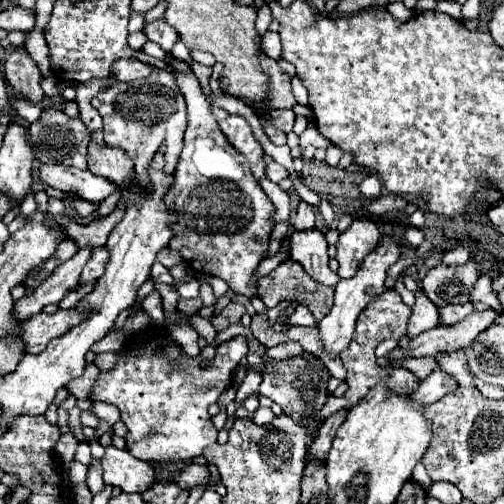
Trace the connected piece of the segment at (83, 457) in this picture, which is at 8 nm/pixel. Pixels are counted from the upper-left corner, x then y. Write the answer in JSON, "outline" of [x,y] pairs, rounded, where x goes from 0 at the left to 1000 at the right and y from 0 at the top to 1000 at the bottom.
{"outline":[[[167,871],[167,875],[155,879],[155,891],[151,891],[151,915],[175,923],[179,911],[183,911],[183,903],[179,903],[179,875]]]}

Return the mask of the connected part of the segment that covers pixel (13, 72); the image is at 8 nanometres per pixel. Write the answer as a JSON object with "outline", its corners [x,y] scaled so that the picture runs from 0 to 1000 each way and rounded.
{"outline":[[[48,97],[28,101],[12,117],[8,153],[40,192],[48,192],[56,200],[83,200],[87,196],[87,181],[79,173],[83,145]]]}

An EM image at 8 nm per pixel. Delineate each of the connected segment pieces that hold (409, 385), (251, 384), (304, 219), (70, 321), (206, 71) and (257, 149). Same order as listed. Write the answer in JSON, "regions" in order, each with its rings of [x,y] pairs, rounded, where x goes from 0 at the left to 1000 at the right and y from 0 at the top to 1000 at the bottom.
{"regions":[[[[766,577],[754,589],[742,589],[726,605],[726,613],[718,617],[718,625],[706,637],[706,661],[698,669],[694,688],[675,700],[675,712],[679,712],[687,736],[690,736],[690,748],[687,748],[690,776],[675,792],[647,796],[643,808],[635,812],[639,815],[635,827],[655,827],[655,819],[667,819],[675,812],[694,812],[694,808],[710,804],[722,792],[722,784],[738,768],[746,768],[750,760],[762,760],[782,780],[821,780],[829,772],[833,752],[813,732],[806,732],[806,728],[754,728],[746,720],[746,704],[742,704],[742,692],[762,673],[786,673],[786,677],[794,677],[806,665],[806,641],[810,641],[813,621],[817,621],[817,613],[798,601],[798,593],[794,593],[794,585],[786,577]]],[[[492,732],[488,752],[484,752],[484,760],[472,768],[472,780],[468,780],[468,792],[464,792],[464,796],[468,796],[472,804],[480,804],[488,788],[496,788],[496,784],[512,784],[512,768],[516,768],[516,760],[520,760],[520,748],[516,748],[512,740],[504,740],[500,732]]],[[[595,395],[591,419],[583,427],[583,454],[615,454],[623,446],[623,411]]],[[[119,613],[111,625],[75,621],[75,625],[44,637],[40,669],[52,685],[52,700],[63,700],[63,704],[83,700],[83,692],[91,692],[91,685],[103,669],[115,669],[119,661],[135,657],[135,649],[151,645],[151,637],[159,637],[159,629],[151,629],[151,621],[143,621],[143,613]]],[[[391,123],[373,125],[373,129],[377,129],[389,153],[393,153],[405,188],[415,190],[419,185],[415,159],[423,143],[423,133],[407,131]]],[[[452,232],[437,240],[437,256],[448,268],[448,276],[460,284],[460,292],[492,315],[500,347],[508,355],[520,355],[524,331],[528,331],[528,323],[520,319],[524,300],[520,300],[520,288],[504,276],[496,248],[480,232]]]]}

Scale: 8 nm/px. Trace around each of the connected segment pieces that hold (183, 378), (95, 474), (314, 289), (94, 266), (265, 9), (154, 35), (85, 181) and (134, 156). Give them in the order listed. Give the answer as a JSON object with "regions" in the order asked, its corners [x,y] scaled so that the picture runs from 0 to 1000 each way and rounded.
{"regions":[[[[306,657],[262,669],[254,700],[238,708],[214,740],[198,740],[183,772],[183,792],[226,800],[238,812],[242,835],[254,847],[250,891],[266,907],[298,919],[377,915],[429,879],[433,851],[417,835],[413,808],[456,768],[460,740],[476,712],[488,708],[492,685],[484,669],[460,669],[429,688],[429,708],[409,732],[397,728],[397,708],[377,712],[369,704],[353,728],[341,728],[321,708],[321,696]]],[[[183,911],[183,919],[175,923],[175,950],[171,950],[171,958],[175,958],[183,978],[194,978],[194,970],[206,966],[206,954],[202,954],[202,915]]],[[[567,514],[563,522],[556,522],[540,542],[516,550],[512,562],[516,593],[532,613],[556,605],[560,597],[587,597],[607,605],[635,637],[659,609],[663,573],[627,562],[583,514]]],[[[198,490],[187,506],[183,506],[183,518],[175,518],[175,526],[167,530],[163,538],[163,550],[159,550],[159,565],[183,558],[183,554],[194,554],[198,542],[206,542],[206,518],[214,518],[214,502],[206,502],[206,490]]],[[[530,6],[512,20],[510,38],[506,42],[506,52],[512,67],[520,73],[534,58],[534,50],[542,40],[540,26]]],[[[313,38],[313,42],[298,46],[298,50],[290,50],[286,65],[290,65],[290,73],[294,73],[298,81],[313,85],[329,105],[337,105],[341,93],[349,89],[349,81],[357,77],[353,62],[349,62],[345,54],[337,54],[337,50],[333,50],[329,42],[321,42],[321,38]]],[[[111,323],[79,327],[75,355],[99,371],[155,383],[171,399],[202,399],[230,379],[230,367],[206,359],[206,351],[190,351],[179,339],[159,339],[151,331],[131,331]]],[[[306,141],[302,149],[262,165],[230,165],[190,188],[183,196],[183,212],[206,236],[210,284],[222,292],[238,292],[266,319],[274,363],[298,363],[294,331],[317,292],[325,292],[325,343],[345,343],[361,296],[361,268],[369,256],[369,208],[333,141]]]]}

